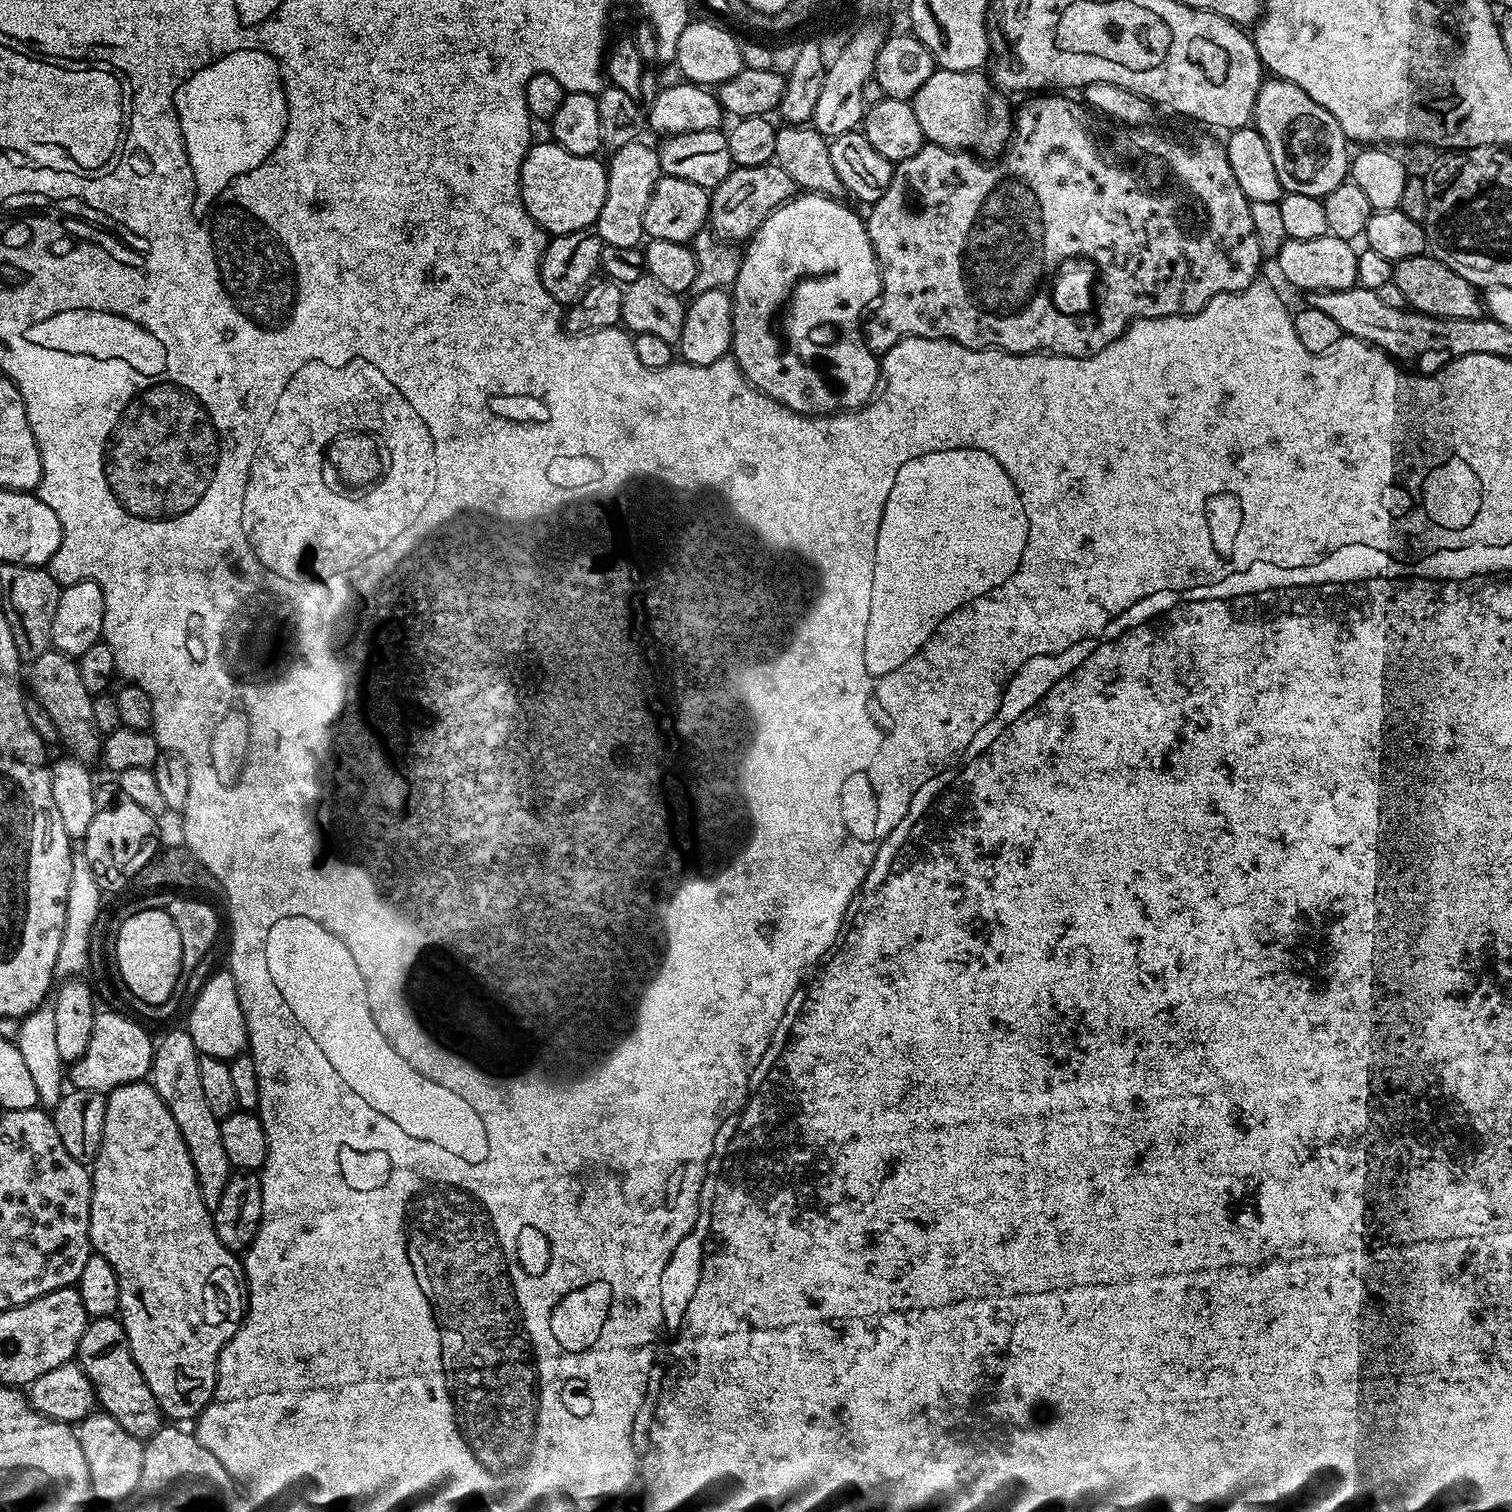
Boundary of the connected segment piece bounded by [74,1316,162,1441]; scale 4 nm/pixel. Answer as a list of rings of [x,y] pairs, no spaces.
[[[97,1316],[89,1319],[86,1330],[78,1342],[78,1350],[74,1357],[75,1363],[90,1380],[96,1391],[96,1403],[118,1426],[124,1427],[129,1434],[134,1434],[139,1440],[145,1441],[153,1436],[162,1426],[162,1413],[150,1386],[146,1386],[146,1378],[142,1378],[142,1370],[134,1362],[132,1352],[128,1349],[128,1339],[124,1333],[124,1326],[116,1316]]]

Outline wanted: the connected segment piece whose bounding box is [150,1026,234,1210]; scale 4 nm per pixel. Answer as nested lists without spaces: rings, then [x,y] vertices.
[[[187,1027],[170,1029],[161,1040],[155,1041],[150,1083],[158,1098],[166,1102],[166,1110],[174,1114],[174,1122],[178,1122],[178,1130],[182,1130],[182,1138],[194,1162],[200,1197],[210,1210],[215,1210],[222,1202],[222,1190],[226,1190],[226,1182],[234,1169],[230,1158],[226,1158],[226,1149],[222,1146],[220,1120],[210,1110],[210,1105],[206,1103],[202,1091],[202,1077],[198,1075],[200,1057],[194,1046],[194,1038],[190,1038]]]

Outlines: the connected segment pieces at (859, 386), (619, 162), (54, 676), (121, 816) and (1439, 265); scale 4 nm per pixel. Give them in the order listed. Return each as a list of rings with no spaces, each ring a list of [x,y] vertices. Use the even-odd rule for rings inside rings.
[[[816,192],[797,194],[778,210],[774,210],[758,226],[758,230],[747,241],[743,249],[742,266],[738,270],[738,278],[730,289],[732,298],[732,351],[735,367],[739,368],[759,392],[765,392],[772,400],[776,400],[791,412],[801,412],[803,416],[826,416],[838,412],[846,412],[863,408],[873,399],[882,380],[882,364],[866,345],[860,341],[860,315],[867,304],[875,305],[880,299],[880,263],[872,249],[865,221],[860,220],[839,199],[831,196],[820,196]]]
[[[639,139],[617,148],[611,153],[612,161],[607,161],[606,202],[602,202],[602,210],[594,225],[594,230],[604,245],[635,248],[645,239],[646,205],[650,202],[650,194],[654,194],[654,186],[660,181],[662,173],[659,151],[653,145],[651,148],[644,143],[643,139]]]
[[[50,650],[34,661],[36,668],[36,684],[44,704],[53,720],[60,726],[64,740],[68,743],[67,751],[78,760],[92,762],[102,752],[102,732],[98,727],[98,708],[92,699],[94,693],[85,682],[80,672],[79,663],[65,652]],[[97,728],[97,729],[96,729]]]
[[[123,798],[117,801],[109,808],[101,807],[96,811],[94,822],[90,822],[90,830],[86,830],[82,841],[86,862],[90,862],[90,870],[94,870],[94,878],[105,893],[116,892],[131,880],[135,881],[142,866],[153,860],[162,848],[160,836],[156,833],[157,817],[134,802]]]
[[[1431,254],[1411,256],[1395,261],[1392,281],[1406,294],[1408,308],[1424,312],[1427,316],[1449,316],[1450,318],[1478,318],[1485,315],[1486,309],[1481,293],[1462,274],[1454,274],[1450,266]]]

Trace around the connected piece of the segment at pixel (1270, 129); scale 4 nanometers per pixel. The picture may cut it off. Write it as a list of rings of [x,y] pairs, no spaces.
[[[1265,79],[1252,107],[1252,120],[1270,150],[1274,174],[1278,174],[1284,192],[1323,198],[1349,179],[1350,141],[1342,126],[1338,126],[1334,114],[1322,110],[1306,90],[1285,80]]]

